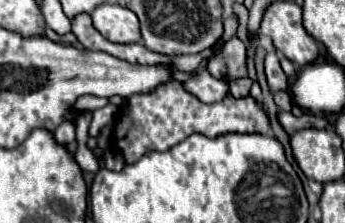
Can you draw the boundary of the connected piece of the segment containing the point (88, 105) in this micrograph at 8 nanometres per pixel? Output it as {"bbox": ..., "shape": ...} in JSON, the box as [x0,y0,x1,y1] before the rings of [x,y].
{"bbox":[72,95,108,111],"shape":[[[82,95],[82,97],[72,105],[72,109],[74,109],[74,111],[96,111],[96,109],[100,109],[100,107],[104,107],[104,105],[108,105],[108,99],[104,99],[104,97]]]}

